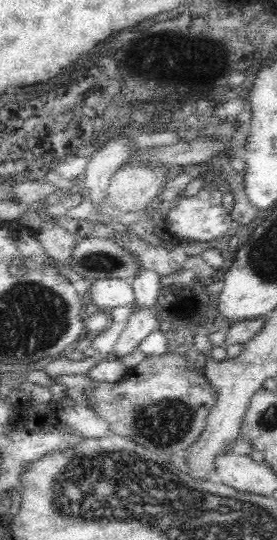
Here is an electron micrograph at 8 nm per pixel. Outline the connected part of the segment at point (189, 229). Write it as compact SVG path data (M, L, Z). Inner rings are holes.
M203 185L203 187L193 195L193 197L179 197L171 206L169 215L164 219L167 230L179 242L184 241L219 241L226 237L229 227L231 227L231 217L222 203L222 190L214 185Z

